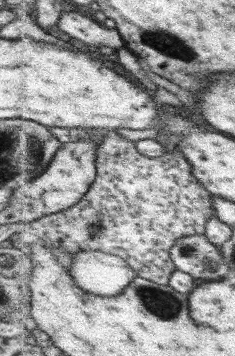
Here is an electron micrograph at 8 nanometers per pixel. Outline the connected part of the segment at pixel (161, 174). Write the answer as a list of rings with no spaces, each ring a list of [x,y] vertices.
[[[50,127],[50,133],[62,143],[76,142],[80,137],[97,137],[97,178],[82,201],[68,210],[44,216],[30,222],[31,238],[44,240],[51,245],[62,245],[73,254],[79,250],[93,249],[121,257],[128,262],[138,276],[154,280],[162,285],[169,285],[177,264],[172,259],[171,250],[180,238],[202,235],[207,223],[217,211],[214,195],[196,180],[193,164],[188,163],[177,151],[167,152],[162,157],[146,157],[138,151],[136,142],[129,141],[115,130],[66,129]]]

